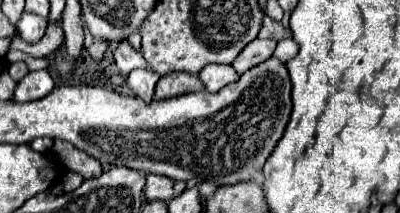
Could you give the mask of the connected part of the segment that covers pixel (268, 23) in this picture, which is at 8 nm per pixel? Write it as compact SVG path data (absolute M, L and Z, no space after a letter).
M264 16L264 24L262 24L258 38L270 38L270 40L278 42L278 40L284 40L284 38L292 38L292 34L280 22L274 22L268 16Z

